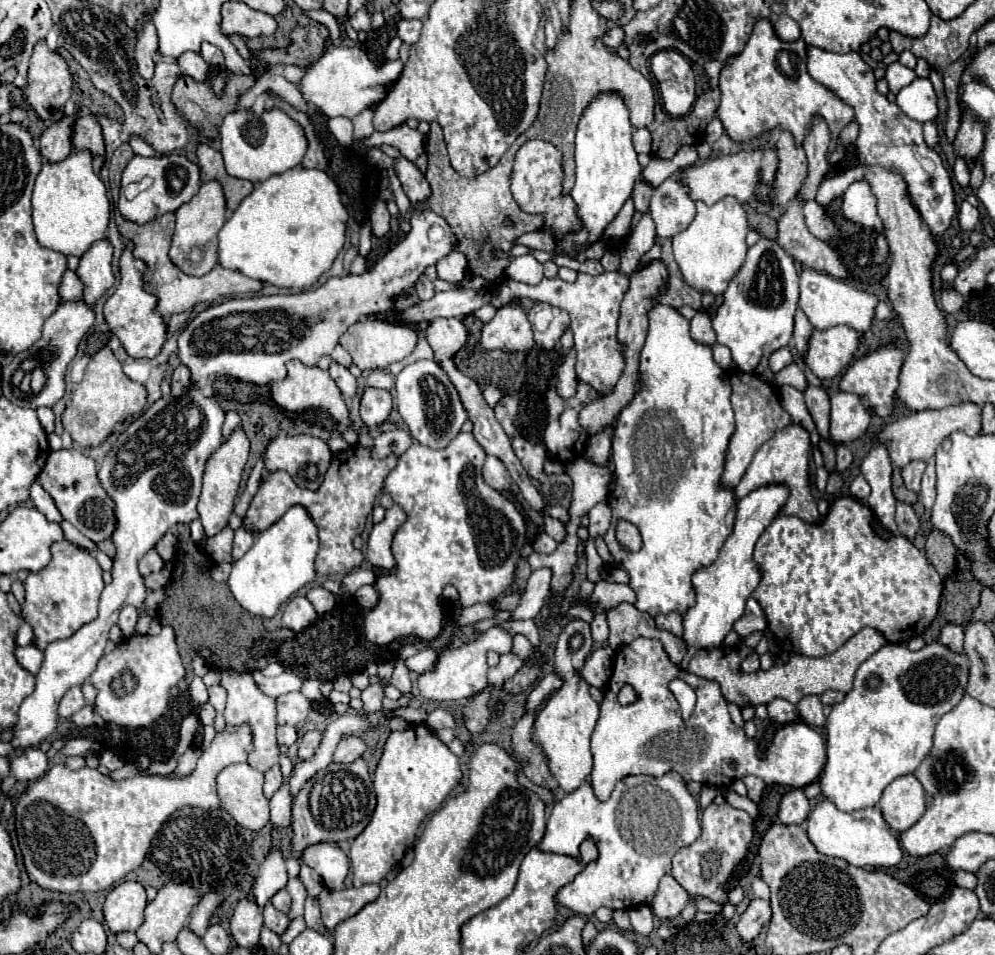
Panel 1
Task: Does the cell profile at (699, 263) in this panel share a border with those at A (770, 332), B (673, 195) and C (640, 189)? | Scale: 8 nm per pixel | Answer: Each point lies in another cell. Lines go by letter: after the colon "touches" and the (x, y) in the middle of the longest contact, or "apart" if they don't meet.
A: touches (737, 272)
B: touches (689, 222)
C: apart

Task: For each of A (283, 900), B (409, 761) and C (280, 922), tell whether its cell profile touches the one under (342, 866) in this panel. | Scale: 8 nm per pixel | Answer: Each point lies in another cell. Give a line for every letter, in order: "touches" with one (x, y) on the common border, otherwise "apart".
A: apart
B: touches (349, 863)
C: apart

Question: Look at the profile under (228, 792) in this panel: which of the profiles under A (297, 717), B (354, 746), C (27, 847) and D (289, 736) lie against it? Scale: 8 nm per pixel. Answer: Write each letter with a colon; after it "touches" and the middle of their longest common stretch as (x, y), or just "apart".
A: apart
B: apart
C: touches (217, 776)
D: apart

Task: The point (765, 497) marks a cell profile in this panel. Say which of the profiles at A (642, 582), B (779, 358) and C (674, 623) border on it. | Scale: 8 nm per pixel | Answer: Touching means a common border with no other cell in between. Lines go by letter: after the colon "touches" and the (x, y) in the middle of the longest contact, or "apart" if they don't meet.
A: touches (712, 563)
B: apart
C: touches (682, 625)

